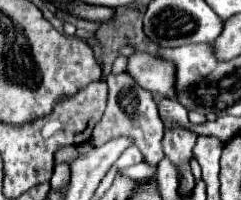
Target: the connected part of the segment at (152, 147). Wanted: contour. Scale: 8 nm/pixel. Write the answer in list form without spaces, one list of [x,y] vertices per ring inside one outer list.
[[[110,73],[108,79],[106,79],[108,87],[110,87],[110,93],[108,93],[108,107],[102,115],[102,119],[98,121],[94,133],[92,133],[92,143],[106,143],[110,141],[112,137],[118,137],[118,135],[124,135],[128,133],[130,137],[134,137],[134,143],[136,147],[144,153],[144,159],[146,163],[150,163],[152,167],[158,165],[158,161],[164,157],[164,151],[162,151],[162,137],[164,137],[164,125],[158,117],[158,107],[154,103],[154,97],[152,93],[148,93],[146,89],[142,89],[134,77],[130,73]]]

